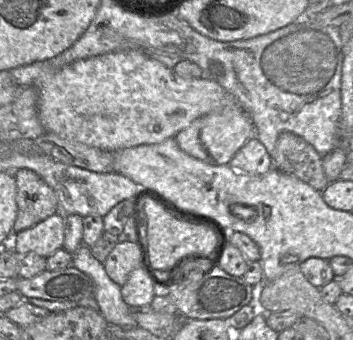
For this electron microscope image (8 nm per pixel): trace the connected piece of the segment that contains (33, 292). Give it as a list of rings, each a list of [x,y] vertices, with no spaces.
[[[73,265],[54,271],[45,270],[30,278],[19,278],[17,291],[25,299],[40,298],[69,302],[94,298],[94,282],[90,276]]]

